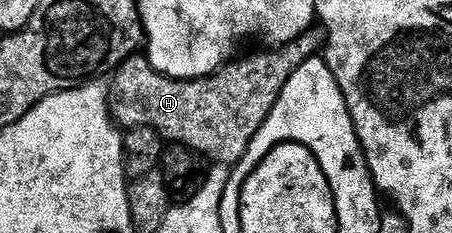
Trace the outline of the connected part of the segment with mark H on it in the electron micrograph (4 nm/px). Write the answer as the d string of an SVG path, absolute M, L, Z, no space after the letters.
M313 29L302 33L294 41L283 47L263 49L257 55L245 54L227 63L215 75L204 79L171 79L158 73L148 63L143 54L137 53L121 63L110 79L110 106L112 117L121 128L152 127L169 144L188 147L197 156L209 155L216 165L233 165L248 151L248 146L256 139L256 134L264 127L267 119L273 118L272 110L280 99L285 85L307 59L319 56L326 42L323 30Z

